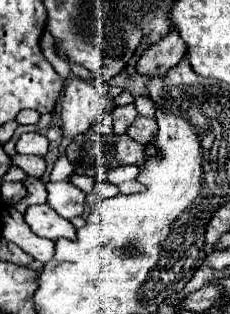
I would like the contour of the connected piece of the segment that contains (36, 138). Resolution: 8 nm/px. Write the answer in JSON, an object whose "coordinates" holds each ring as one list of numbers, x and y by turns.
{"coordinates":[[29,132,29,134,21,134,21,138,17,140,17,152,19,154,35,154,35,156,45,156,47,154,47,138,39,132]]}

